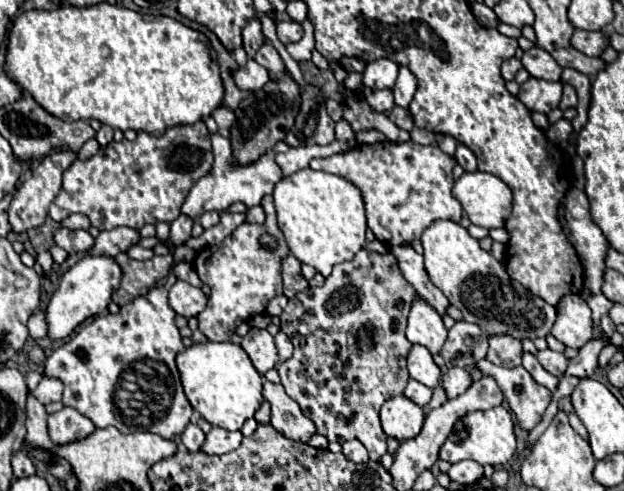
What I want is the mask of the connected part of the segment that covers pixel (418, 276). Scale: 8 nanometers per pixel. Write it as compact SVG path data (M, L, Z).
M398 245L398 247L390 247L390 253L396 257L398 261L398 267L400 267L400 273L404 275L404 279L416 289L418 295L422 295L430 305L432 309L444 317L448 307L450 307L450 301L444 297L444 293L432 285L432 281L428 279L428 273L424 271L424 261L422 261L422 255L418 255L412 247L408 245Z

